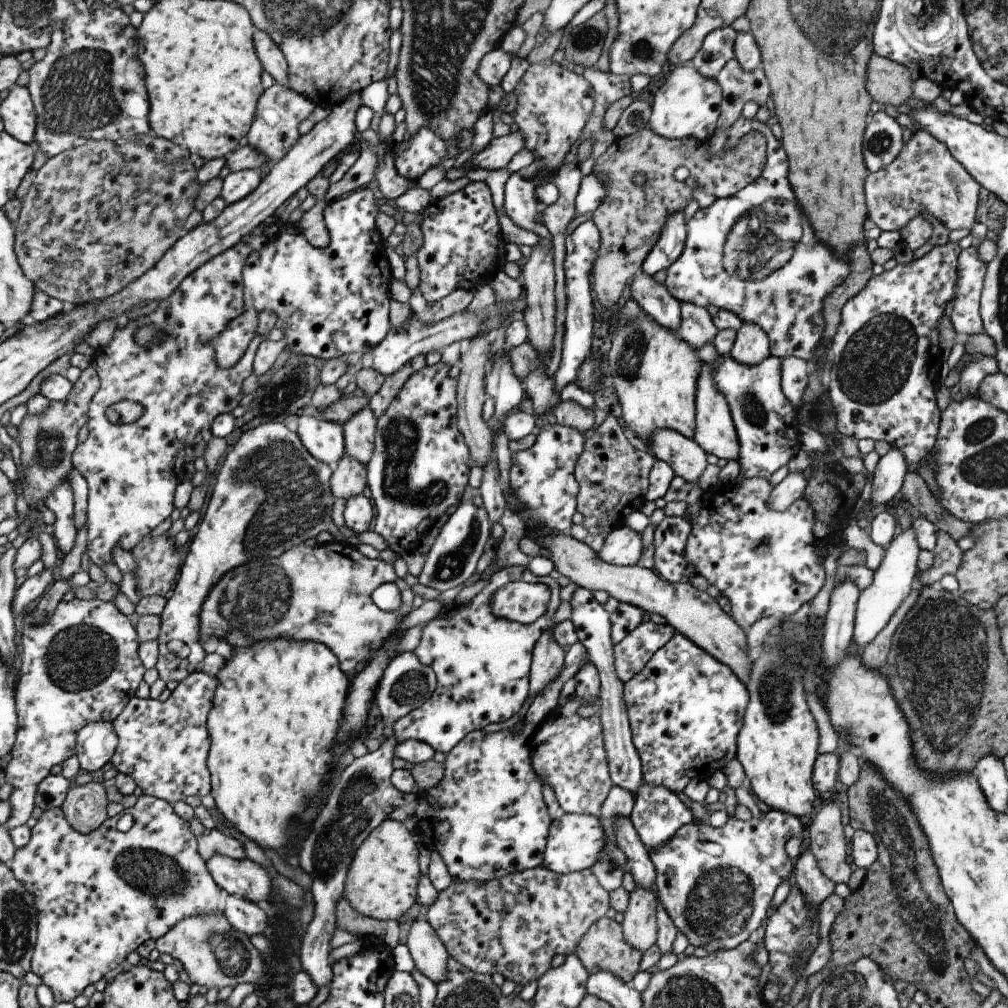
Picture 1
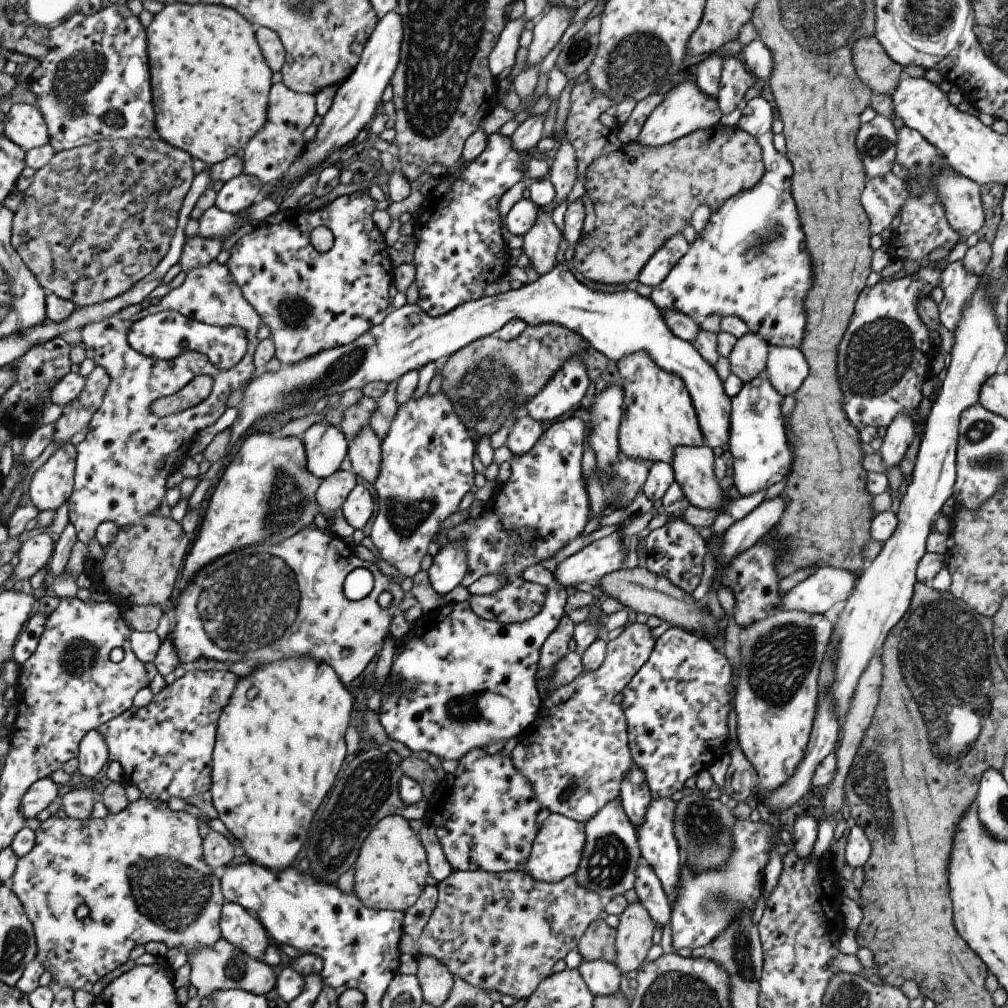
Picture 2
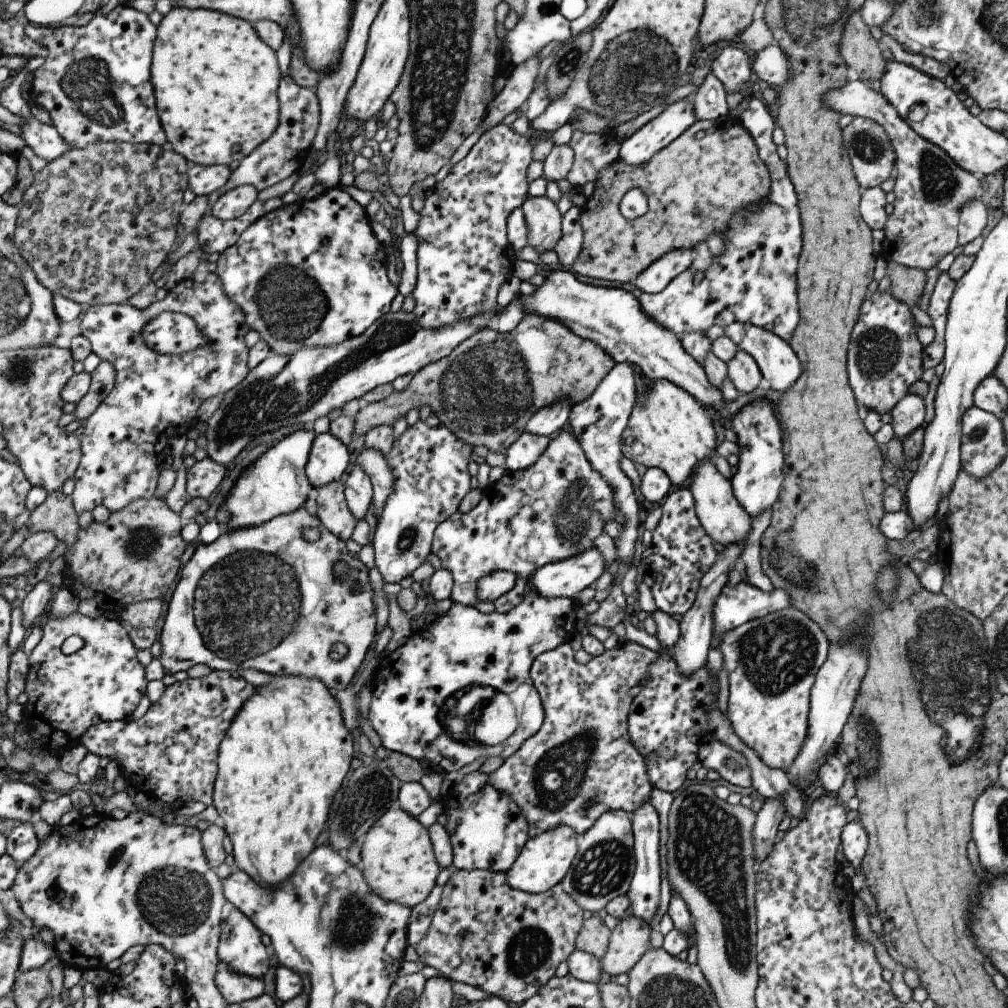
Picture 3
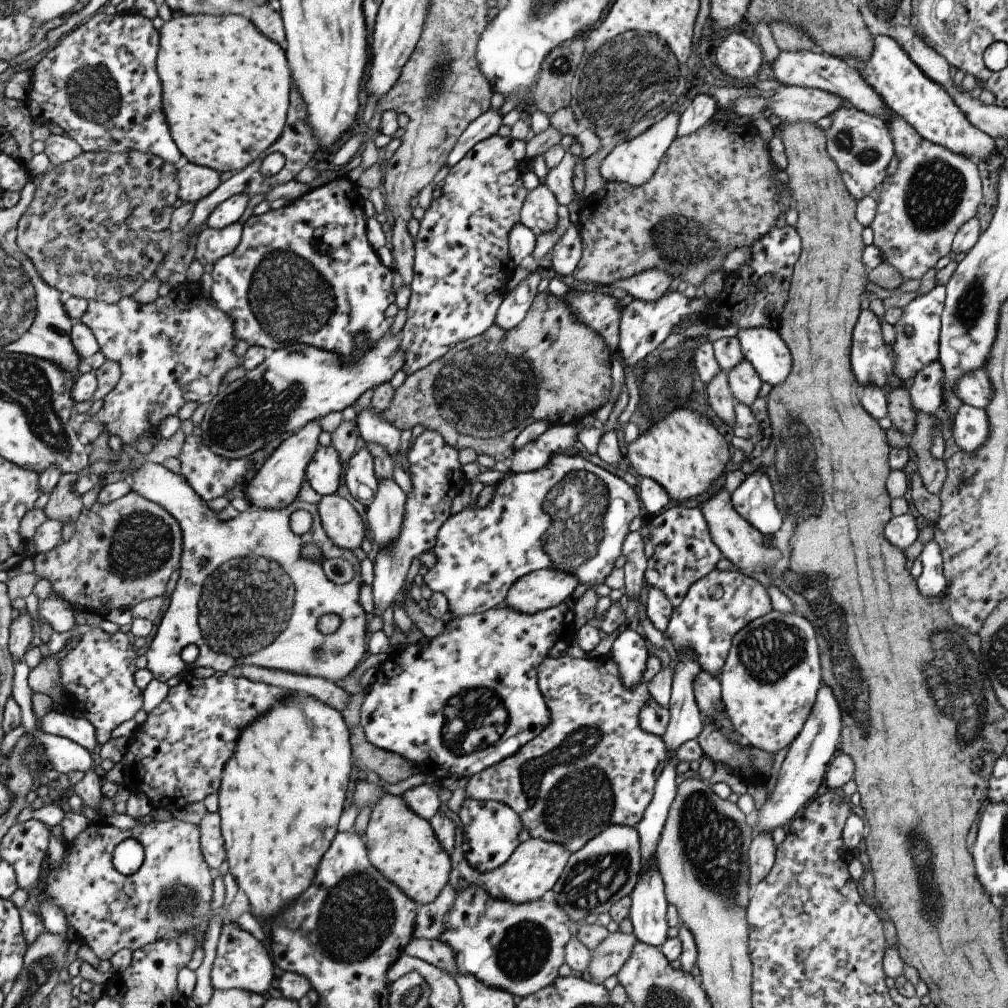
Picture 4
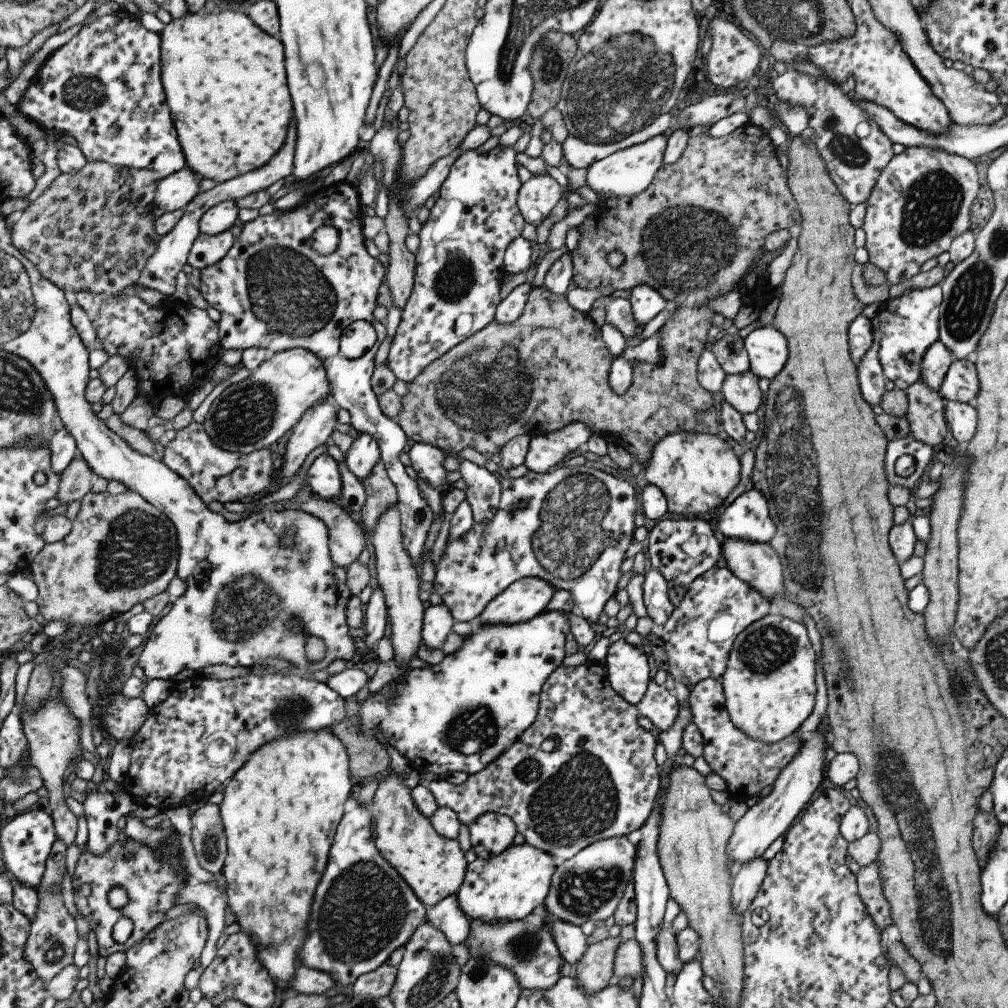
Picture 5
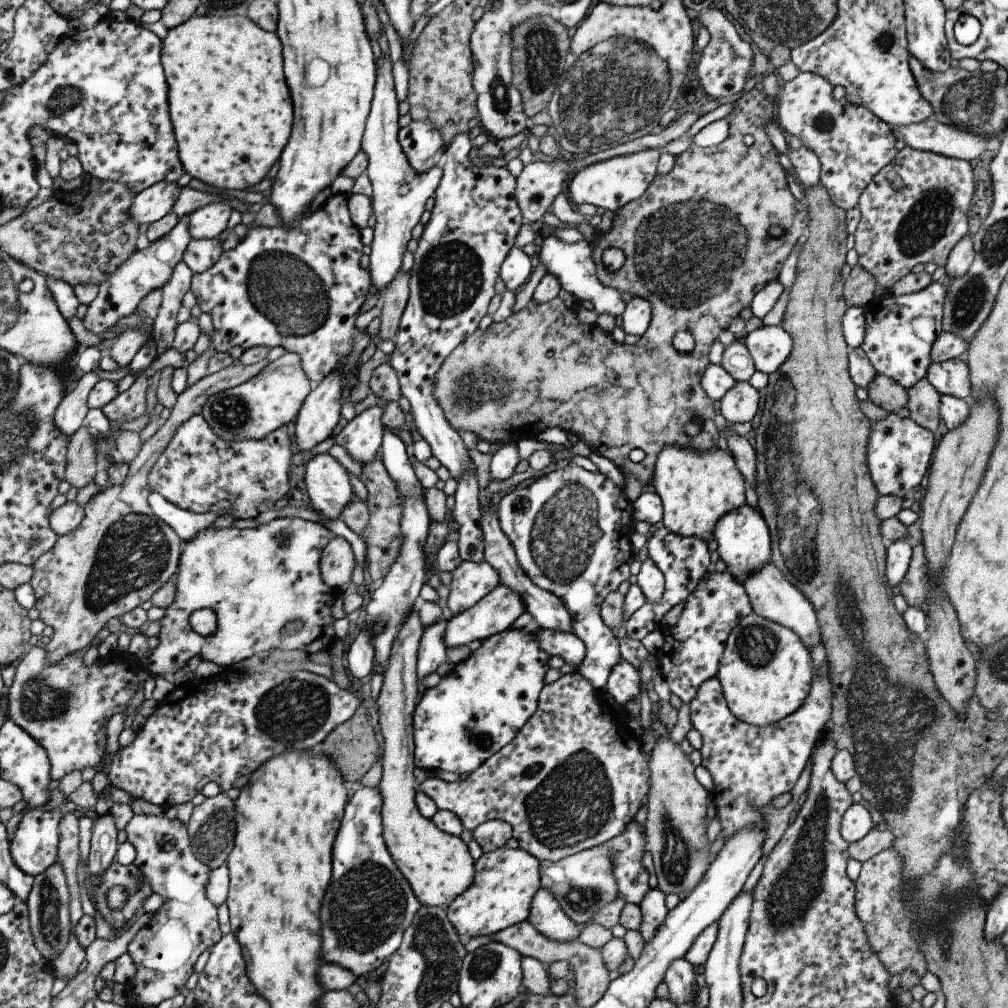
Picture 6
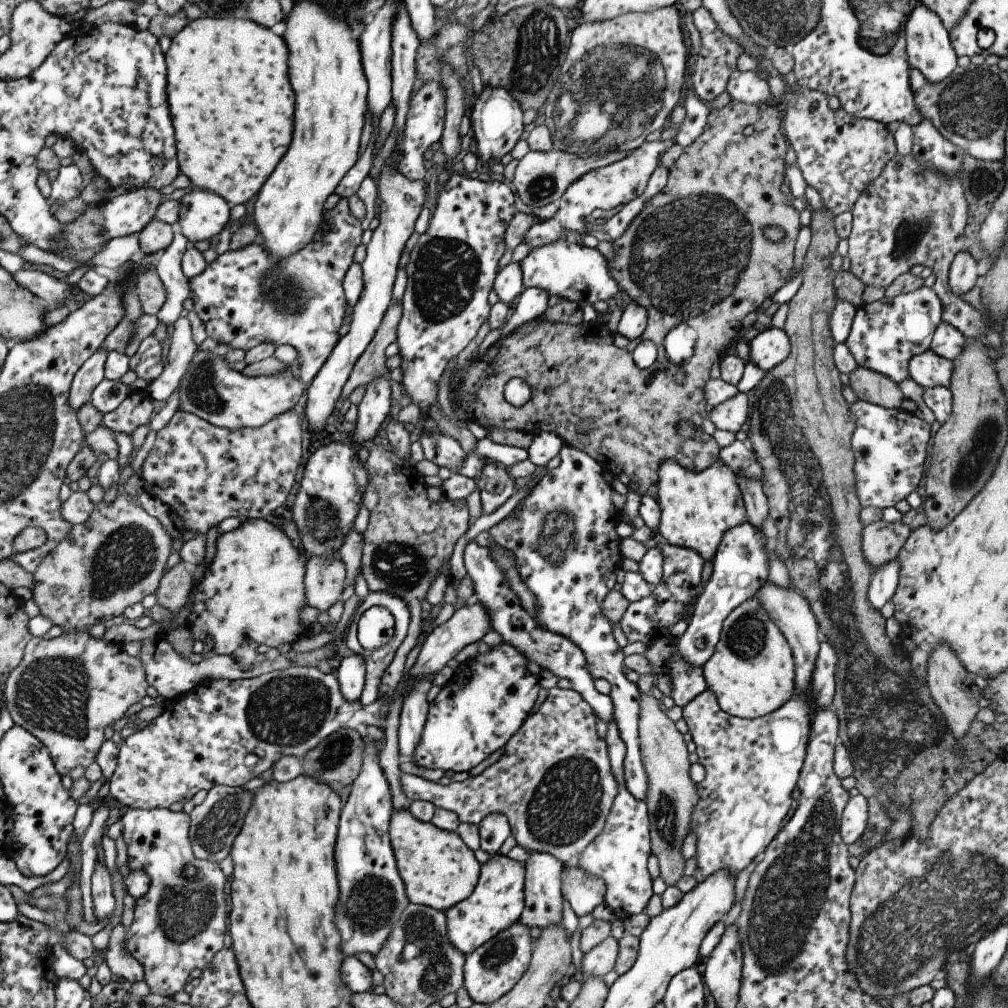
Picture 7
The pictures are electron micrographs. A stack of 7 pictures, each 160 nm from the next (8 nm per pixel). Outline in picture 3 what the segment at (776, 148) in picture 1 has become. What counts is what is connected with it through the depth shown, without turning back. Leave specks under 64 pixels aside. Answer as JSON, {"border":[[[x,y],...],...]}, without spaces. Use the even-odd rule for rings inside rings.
{"border":[[[750,97],[749,104],[737,118],[741,127],[751,136],[756,145],[758,158],[767,168],[769,194],[760,202],[748,206],[723,228],[721,238],[725,250],[703,273],[699,284],[693,284],[693,270],[677,274],[659,293],[642,293],[637,299],[645,318],[657,322],[676,337],[687,332],[697,332],[715,325],[717,314],[721,324],[728,326],[733,321],[749,323],[789,340],[797,326],[798,306],[795,302],[795,268],[801,252],[801,226],[797,214],[797,198],[787,176],[786,162],[779,159],[776,146],[771,140],[775,118],[763,100]],[[737,304],[737,312],[729,310]]]}

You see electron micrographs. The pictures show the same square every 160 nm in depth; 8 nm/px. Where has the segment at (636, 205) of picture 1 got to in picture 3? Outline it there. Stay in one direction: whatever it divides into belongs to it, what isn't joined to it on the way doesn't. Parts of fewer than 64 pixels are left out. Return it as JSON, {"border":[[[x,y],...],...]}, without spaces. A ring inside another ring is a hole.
{"border":[[[729,115],[717,120],[698,120],[691,124],[651,160],[647,160],[645,166],[627,166],[616,159],[611,162],[611,166],[594,174],[595,178],[591,181],[594,190],[580,207],[583,243],[572,267],[582,276],[620,283],[632,283],[646,267],[667,252],[692,251],[697,243],[706,242],[709,235],[721,236],[729,220],[733,220],[746,207],[765,199],[770,188],[767,168],[758,158],[751,136],[741,127],[738,119]],[[631,188],[639,188],[643,192],[647,212],[639,218],[626,220],[619,213],[618,205],[623,194]]]}

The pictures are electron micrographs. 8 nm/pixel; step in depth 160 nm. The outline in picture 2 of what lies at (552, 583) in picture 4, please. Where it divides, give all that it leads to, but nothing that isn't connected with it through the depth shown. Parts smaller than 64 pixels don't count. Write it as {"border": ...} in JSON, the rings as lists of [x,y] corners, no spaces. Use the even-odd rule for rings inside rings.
{"border":[[[617,531],[591,542],[557,564],[553,573],[556,581],[563,587],[575,586],[577,582],[594,585],[602,576],[624,566],[626,549],[623,543]]]}

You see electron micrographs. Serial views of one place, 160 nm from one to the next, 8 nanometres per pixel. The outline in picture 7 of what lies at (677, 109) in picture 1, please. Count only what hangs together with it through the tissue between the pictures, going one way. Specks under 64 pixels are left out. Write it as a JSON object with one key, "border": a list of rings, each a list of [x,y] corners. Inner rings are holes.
{"border":[[[675,139],[644,141],[641,146],[625,158],[586,172],[565,189],[558,200],[559,206],[555,214],[549,219],[533,224],[526,232],[522,242],[527,242],[531,249],[534,249],[563,237],[564,235],[561,233],[563,229],[578,232],[581,236],[587,234],[585,223],[590,220],[591,210],[595,210],[595,208],[597,210],[611,210],[615,206],[624,205],[637,198],[645,190],[648,178],[659,164],[661,153],[672,144],[676,144]]]}

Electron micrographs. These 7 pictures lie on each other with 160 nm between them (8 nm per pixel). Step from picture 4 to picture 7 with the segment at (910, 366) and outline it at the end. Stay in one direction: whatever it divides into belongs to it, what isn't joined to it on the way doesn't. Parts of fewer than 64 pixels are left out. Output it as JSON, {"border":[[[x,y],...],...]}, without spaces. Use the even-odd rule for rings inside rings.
{"border":[[[919,287],[894,297],[861,304],[855,311],[845,346],[859,367],[889,377],[899,384],[908,376],[908,360],[930,348],[937,325],[941,323],[942,304],[931,287]]]}

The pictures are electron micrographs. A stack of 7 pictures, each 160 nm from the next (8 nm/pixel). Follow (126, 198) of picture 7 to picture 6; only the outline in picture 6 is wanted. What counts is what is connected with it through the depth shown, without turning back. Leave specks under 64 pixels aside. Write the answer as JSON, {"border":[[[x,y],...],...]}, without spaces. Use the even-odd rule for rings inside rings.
{"border":[[[157,182],[142,192],[133,195],[132,207],[128,216],[139,226],[152,224],[160,220],[165,214],[170,213],[171,206],[175,204],[180,188],[176,182]]]}

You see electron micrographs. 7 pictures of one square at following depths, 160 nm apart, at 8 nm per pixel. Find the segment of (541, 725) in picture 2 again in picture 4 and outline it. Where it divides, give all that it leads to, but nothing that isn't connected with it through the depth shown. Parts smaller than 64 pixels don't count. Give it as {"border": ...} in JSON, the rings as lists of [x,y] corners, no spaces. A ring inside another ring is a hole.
{"border":[[[567,653],[558,657],[545,657],[535,668],[536,670],[536,681],[538,684],[539,692],[543,697],[545,706],[549,711],[549,724],[545,725],[545,728],[541,729],[541,732],[534,736],[527,744],[521,745],[521,748],[517,749],[511,756],[500,760],[497,764],[491,765],[490,767],[484,768],[480,773],[471,775],[465,790],[465,799],[475,800],[494,800],[498,803],[506,804],[522,822],[522,828],[525,828],[530,834],[531,838],[543,839],[549,842],[556,842],[562,844],[570,854],[579,850],[585,842],[590,838],[593,838],[598,832],[601,832],[604,828],[607,828],[612,824],[622,824],[634,827],[639,820],[641,820],[644,810],[647,808],[651,797],[653,796],[655,766],[657,764],[669,764],[673,762],[676,766],[680,761],[691,762],[694,760],[701,760],[703,752],[696,741],[686,740],[682,742],[675,750],[673,750],[673,756],[669,756],[669,750],[667,750],[666,744],[663,742],[661,737],[647,734],[643,732],[638,725],[638,712],[643,703],[646,703],[647,699],[651,699],[650,694],[647,692],[647,682],[652,676],[655,676],[657,672],[661,670],[661,662],[655,655],[647,655],[646,667],[640,676],[640,681],[632,688],[628,689],[623,687],[623,683],[620,681],[617,665],[612,661],[609,654],[601,655],[593,659],[576,659],[568,656]]]}

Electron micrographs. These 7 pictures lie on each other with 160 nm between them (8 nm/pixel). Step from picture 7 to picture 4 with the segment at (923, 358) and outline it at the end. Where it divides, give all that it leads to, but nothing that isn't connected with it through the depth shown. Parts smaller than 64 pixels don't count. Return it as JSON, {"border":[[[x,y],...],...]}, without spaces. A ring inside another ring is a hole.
{"border":[[[983,368],[961,375],[954,384],[954,395],[963,405],[971,405],[981,410],[989,404],[993,393]]]}

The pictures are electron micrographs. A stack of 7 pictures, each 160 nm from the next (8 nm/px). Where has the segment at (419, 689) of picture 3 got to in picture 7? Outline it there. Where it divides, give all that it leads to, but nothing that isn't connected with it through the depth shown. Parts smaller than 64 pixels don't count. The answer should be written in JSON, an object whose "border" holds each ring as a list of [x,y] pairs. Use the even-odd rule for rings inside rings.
{"border":[[[499,643],[485,653],[476,653],[459,663],[452,678],[428,704],[420,741],[414,748],[414,764],[443,771],[468,772],[502,748],[519,730],[537,700],[538,677],[525,667],[527,662],[516,648]]]}

